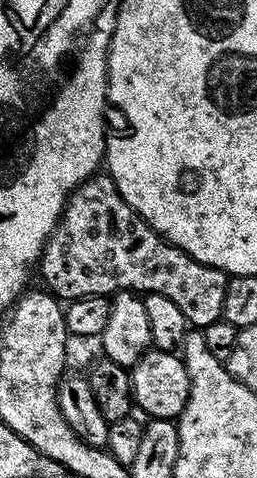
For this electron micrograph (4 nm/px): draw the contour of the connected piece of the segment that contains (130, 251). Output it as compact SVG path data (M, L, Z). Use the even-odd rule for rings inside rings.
M119 188L113 191L113 198L118 198L117 206L121 206L125 214L121 214L121 210L117 210L117 214L105 214L105 210L73 214L73 207L67 205L56 228L49 226L53 232L45 246L43 267L48 282L53 284L52 291L62 301L70 302L122 292L150 294L166 290L168 297L176 300L185 313L190 327L208 328L222 321L230 275L197 262L166 241L147 220L147 223L138 220ZM69 218L89 218L89 226L77 230L77 226L69 226ZM93 222L101 222L101 226L93 226Z

